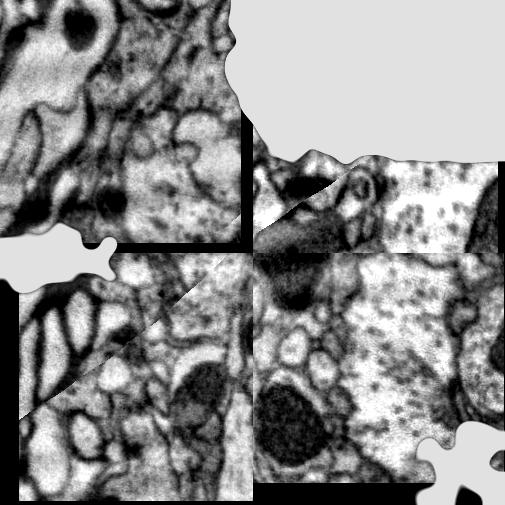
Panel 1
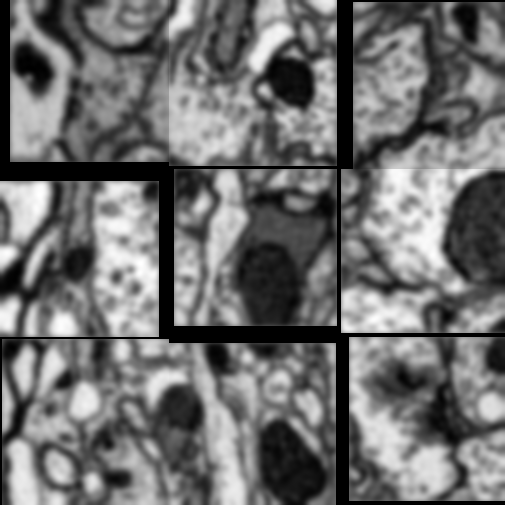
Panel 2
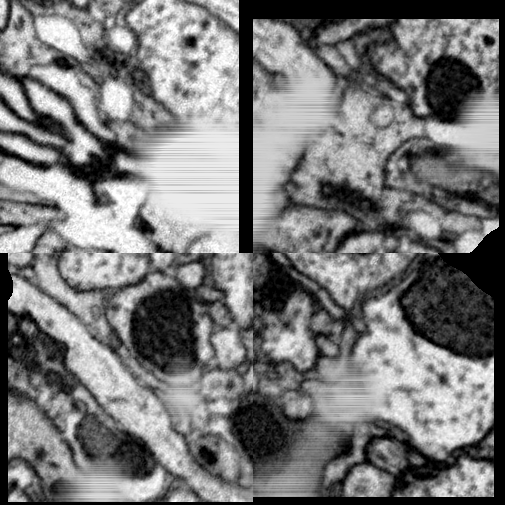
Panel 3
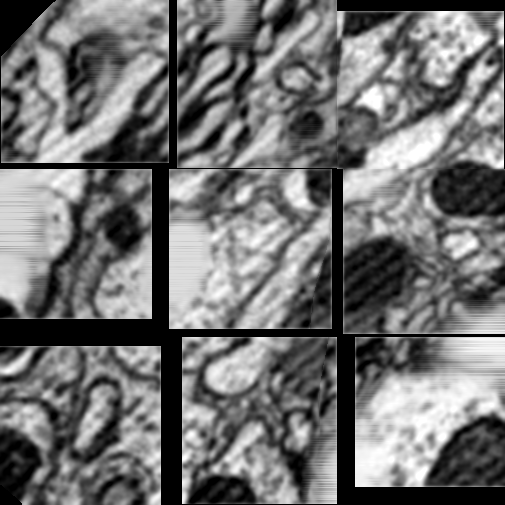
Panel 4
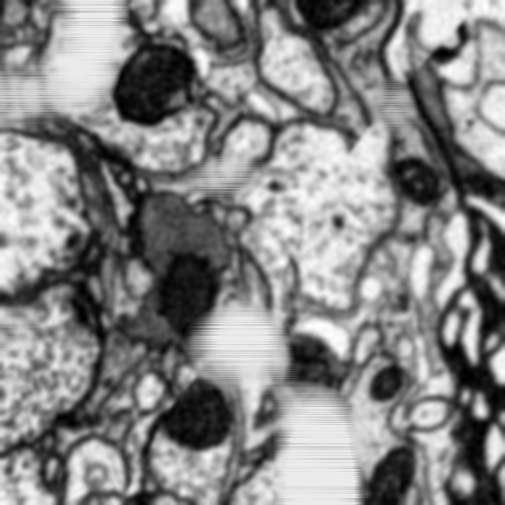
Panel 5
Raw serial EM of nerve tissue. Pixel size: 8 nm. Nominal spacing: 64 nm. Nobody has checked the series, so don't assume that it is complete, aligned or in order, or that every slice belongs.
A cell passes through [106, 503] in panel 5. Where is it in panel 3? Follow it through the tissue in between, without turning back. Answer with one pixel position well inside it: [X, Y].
[161, 257]

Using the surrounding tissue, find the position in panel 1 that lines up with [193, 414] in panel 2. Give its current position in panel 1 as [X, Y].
[216, 392]

